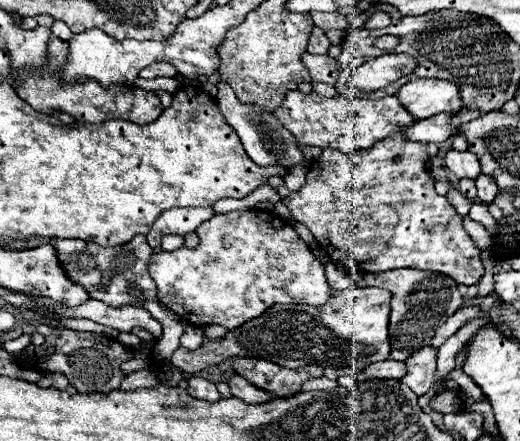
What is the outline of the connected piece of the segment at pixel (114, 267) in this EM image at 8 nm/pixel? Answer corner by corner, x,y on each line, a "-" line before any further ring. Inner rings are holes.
136,236
128,244
102,248
84,240
52,240
58,248
60,264
64,266
70,280
82,284
90,298
102,300
108,306
142,306
148,300
156,300
158,290
154,288
154,280
148,274
148,262
152,256
152,248
148,248
146,236

